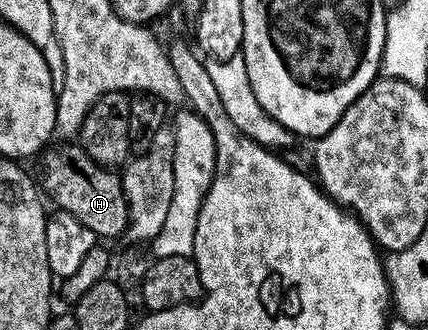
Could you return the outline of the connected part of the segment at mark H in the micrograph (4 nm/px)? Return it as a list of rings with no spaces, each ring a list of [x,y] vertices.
[[[58,145],[62,146],[56,147],[55,150],[47,149],[41,155],[43,158],[40,186],[45,197],[49,201],[51,198],[58,210],[76,216],[76,220],[80,220],[80,224],[84,224],[84,228],[92,228],[92,232],[99,239],[118,237],[121,239],[130,222],[121,177],[113,169],[101,166],[99,162],[88,157],[83,152],[81,145]]]

